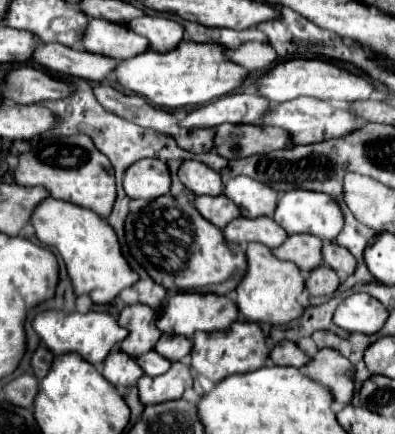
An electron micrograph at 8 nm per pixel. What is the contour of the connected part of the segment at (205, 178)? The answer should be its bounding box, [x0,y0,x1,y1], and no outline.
[179,160,223,196]

